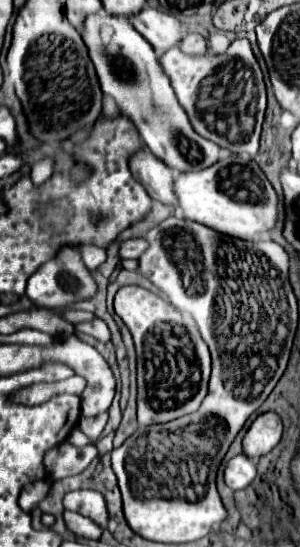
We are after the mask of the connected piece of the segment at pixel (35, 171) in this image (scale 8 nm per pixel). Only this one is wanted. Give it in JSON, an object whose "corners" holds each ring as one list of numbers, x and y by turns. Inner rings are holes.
{"corners":[[46,156,46,158,40,158,32,164,32,182,34,184,42,184,44,180,48,180,48,176,52,176,52,170,54,170,54,158,52,156]]}

